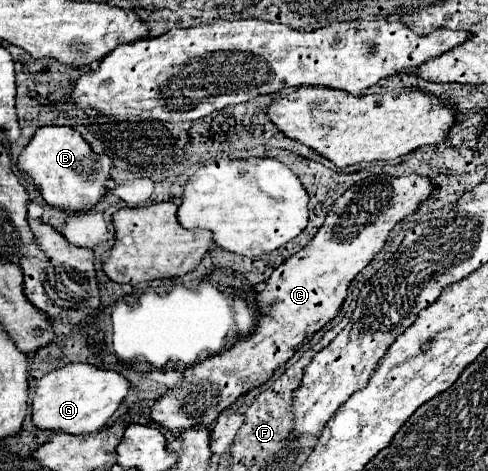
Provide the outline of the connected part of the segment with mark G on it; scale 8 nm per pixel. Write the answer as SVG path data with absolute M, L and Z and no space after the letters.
M68 364L64 368L48 372L36 382L36 392L32 400L32 424L40 430L64 434L98 432L118 410L128 390L128 380L114 370L94 368L90 364Z

